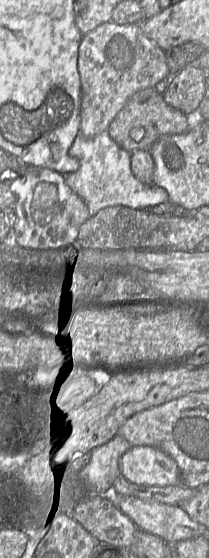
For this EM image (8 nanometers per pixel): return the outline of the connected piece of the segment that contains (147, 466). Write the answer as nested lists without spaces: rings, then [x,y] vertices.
[[[132,446],[119,460],[120,476],[140,486],[174,486],[180,481],[179,469],[165,452],[150,446]]]

